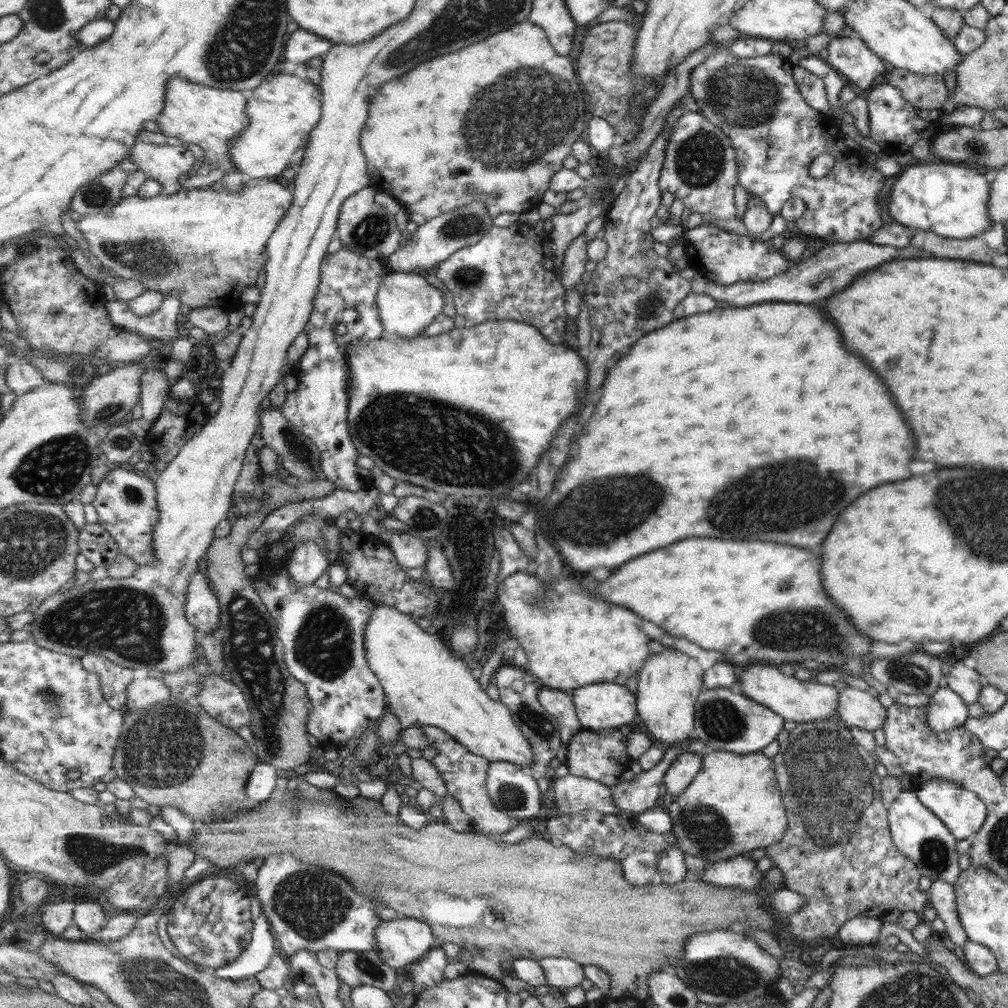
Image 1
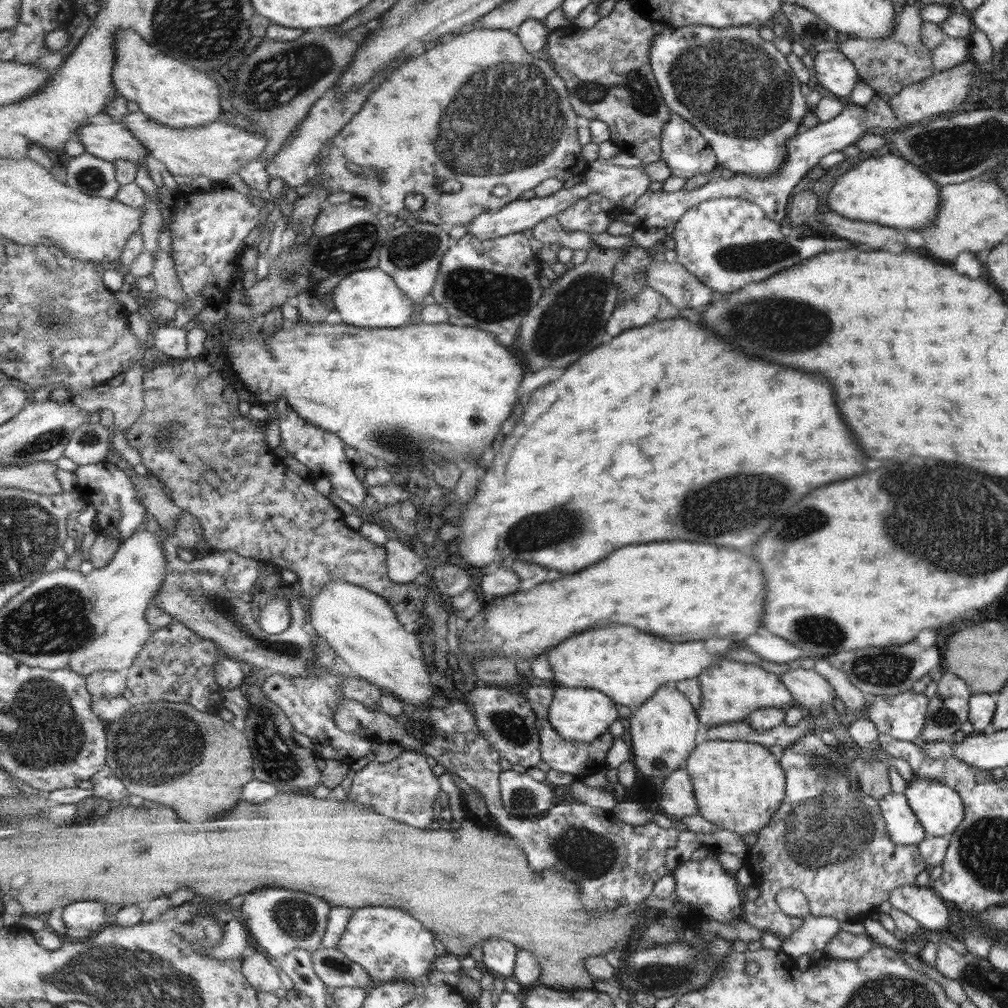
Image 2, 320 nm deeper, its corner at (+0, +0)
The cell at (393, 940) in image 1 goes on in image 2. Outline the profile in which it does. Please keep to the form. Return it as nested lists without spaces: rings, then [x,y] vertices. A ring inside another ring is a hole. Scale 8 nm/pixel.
[[[366,906],[353,909],[349,924],[338,947],[369,972],[369,975],[373,977],[373,985],[391,981],[417,980],[419,976],[425,976],[434,969],[434,962],[442,951],[435,935],[420,919],[415,918],[408,911],[388,906]]]

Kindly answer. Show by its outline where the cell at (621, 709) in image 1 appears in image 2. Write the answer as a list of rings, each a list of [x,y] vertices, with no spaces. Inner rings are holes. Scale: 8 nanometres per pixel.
[[[559,686],[554,694],[555,700],[549,710],[548,722],[553,724],[559,735],[567,740],[593,742],[605,733],[609,733],[609,726],[615,720],[619,720],[617,703],[599,690]]]

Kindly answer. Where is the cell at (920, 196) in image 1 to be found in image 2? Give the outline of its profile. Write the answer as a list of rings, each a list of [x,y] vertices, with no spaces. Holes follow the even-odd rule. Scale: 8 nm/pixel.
[[[885,154],[865,159],[846,168],[827,192],[827,207],[850,220],[872,222],[881,226],[923,230],[931,228],[939,212],[938,184],[914,164],[895,155]]]

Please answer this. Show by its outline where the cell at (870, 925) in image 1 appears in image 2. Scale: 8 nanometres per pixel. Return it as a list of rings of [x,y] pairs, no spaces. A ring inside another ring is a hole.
[[[802,916],[802,923],[789,936],[781,938],[780,949],[787,956],[797,959],[802,954],[822,950],[827,941],[839,931],[839,920],[830,916]]]

